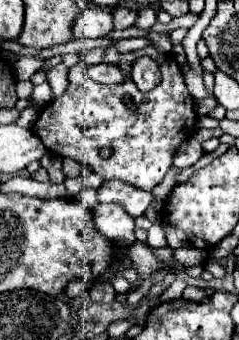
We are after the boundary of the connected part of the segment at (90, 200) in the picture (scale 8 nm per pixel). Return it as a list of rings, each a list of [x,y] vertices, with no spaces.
[[[82,189],[81,193],[77,196],[77,200],[81,201],[83,205],[93,209],[97,205],[97,190],[95,189]]]

